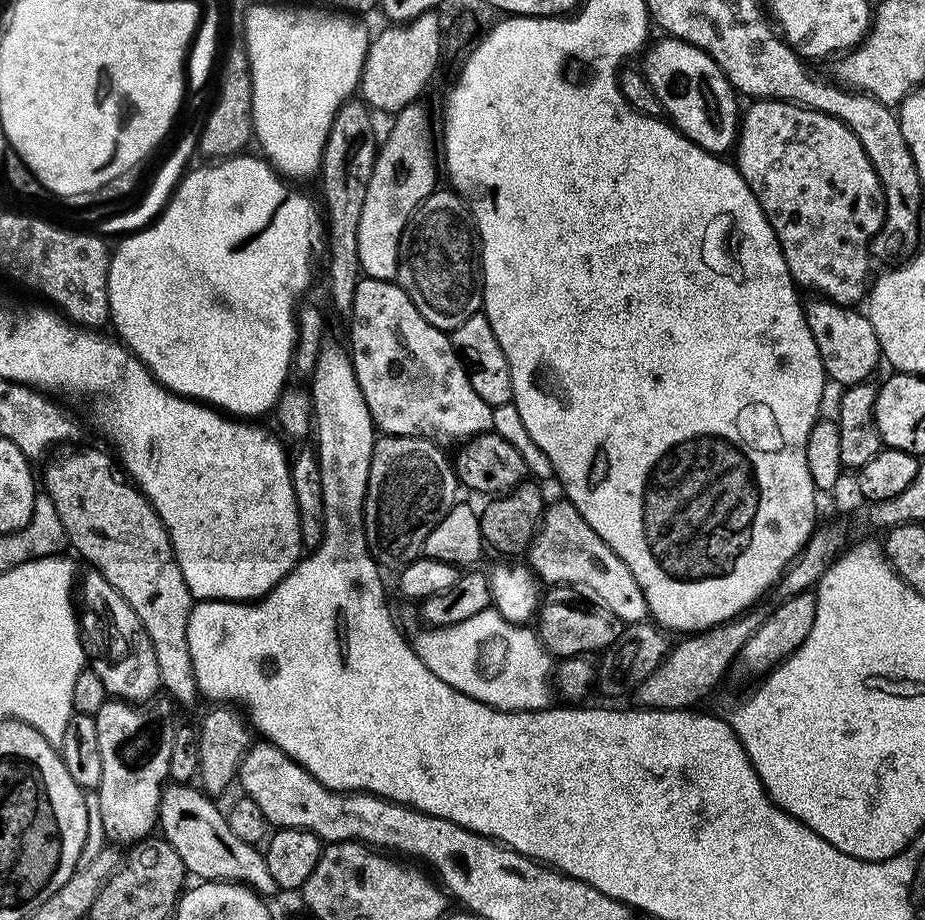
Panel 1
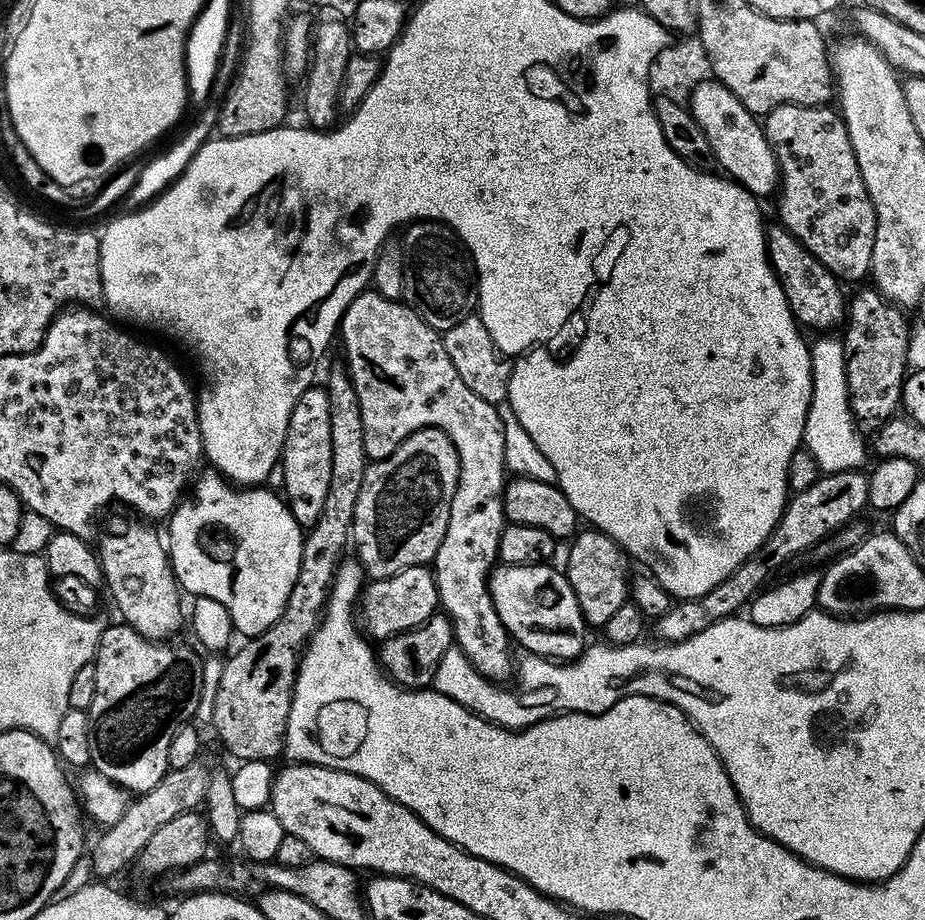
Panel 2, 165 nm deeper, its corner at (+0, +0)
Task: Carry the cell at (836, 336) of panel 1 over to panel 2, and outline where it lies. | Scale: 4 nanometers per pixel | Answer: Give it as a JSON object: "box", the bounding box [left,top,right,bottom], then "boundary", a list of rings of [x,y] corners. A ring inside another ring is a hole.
{"box":[766,222,846,330],"boundary":[[[779,222],[769,223],[766,228],[766,239],[768,241],[768,261],[772,263],[774,274],[782,286],[782,290],[788,299],[790,310],[796,316],[796,323],[808,328],[824,328],[820,330],[836,330],[846,320],[846,294],[842,289],[841,281],[790,230],[786,230]]]}

